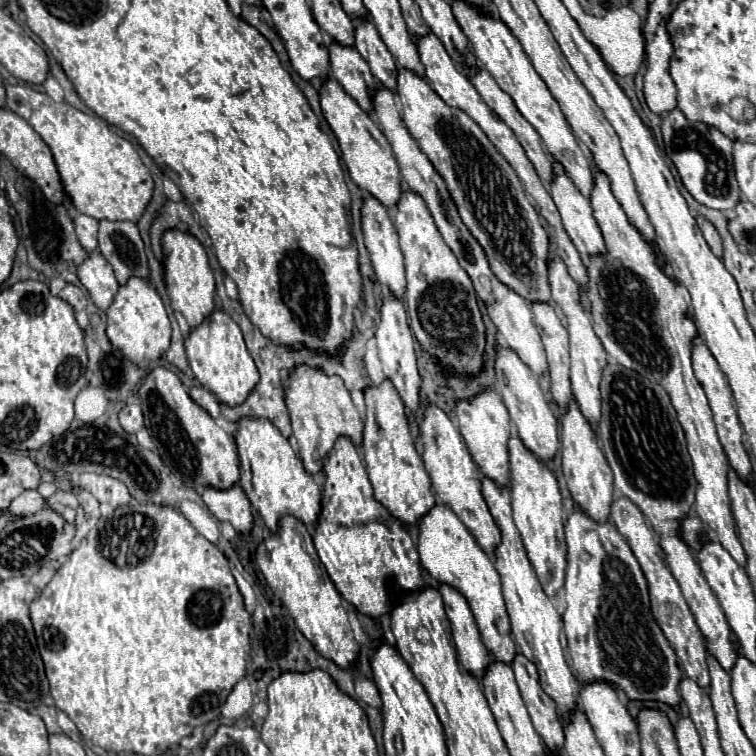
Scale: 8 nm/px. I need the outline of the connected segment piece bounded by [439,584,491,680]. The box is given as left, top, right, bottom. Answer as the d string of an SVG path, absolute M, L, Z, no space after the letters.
M441 584L439 592L443 596L447 618L451 622L451 632L453 632L459 660L465 666L465 670L469 670L477 680L481 680L491 662L491 656L481 642L481 634L471 614L471 608L467 600L451 586Z

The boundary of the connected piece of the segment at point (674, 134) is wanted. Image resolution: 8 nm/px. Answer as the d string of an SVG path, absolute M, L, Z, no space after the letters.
M673 108L663 118L661 130L663 130L665 152L677 166L679 176L685 188L691 192L691 196L699 204L705 204L715 210L729 210L737 206L737 202L741 200L741 192L733 170L733 156L731 156L733 142L713 126L707 126L703 122L689 122L679 108Z

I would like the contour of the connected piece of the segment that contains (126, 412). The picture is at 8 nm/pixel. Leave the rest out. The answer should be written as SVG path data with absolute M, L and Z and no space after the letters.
M135 402L135 404L127 404L121 412L119 412L119 422L123 426L125 432L129 434L135 434L143 428L143 412L141 412L141 406Z

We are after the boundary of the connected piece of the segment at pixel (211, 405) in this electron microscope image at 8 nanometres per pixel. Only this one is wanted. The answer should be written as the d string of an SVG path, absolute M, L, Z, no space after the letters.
M193 386L193 388L189 390L189 396L191 396L205 412L209 412L211 418L217 418L217 416L219 416L219 402L217 402L217 398L215 398L209 390L205 390L205 388L201 388L201 386Z

